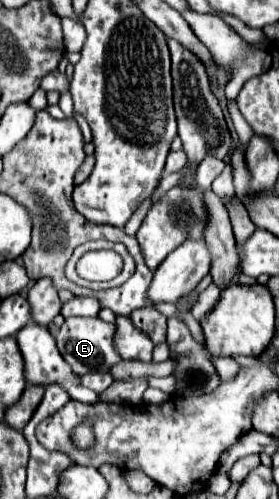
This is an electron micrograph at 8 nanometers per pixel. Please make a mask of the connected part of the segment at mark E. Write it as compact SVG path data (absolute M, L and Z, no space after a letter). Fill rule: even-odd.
M74 316L66 318L60 330L56 332L56 346L62 358L70 364L70 368L78 374L90 372L108 372L114 362L120 362L118 352L114 350L114 324L104 322L100 316Z

